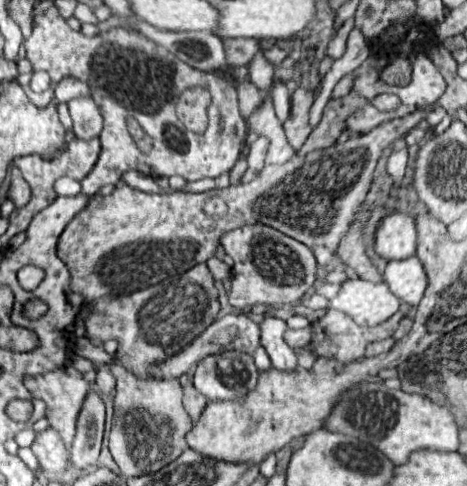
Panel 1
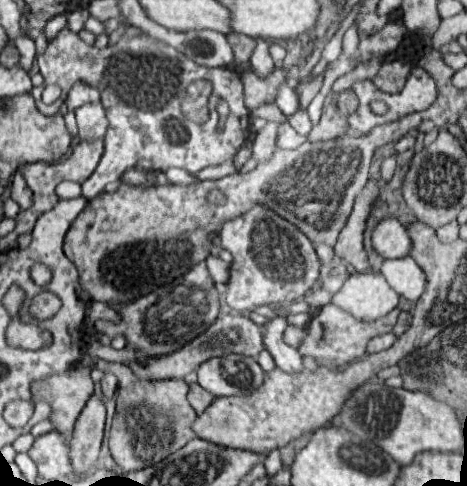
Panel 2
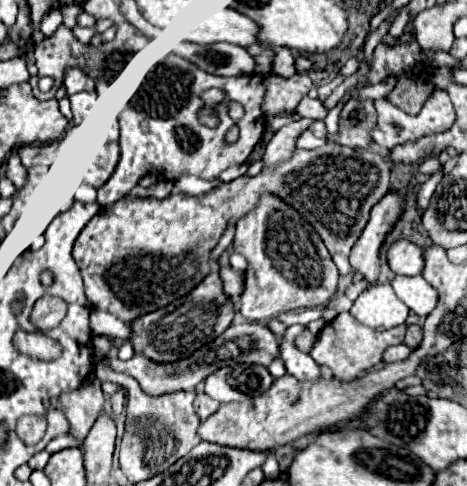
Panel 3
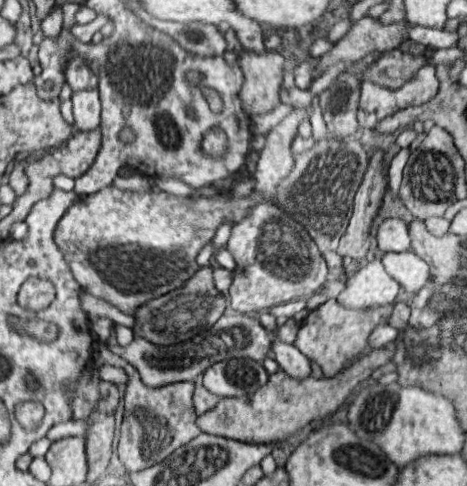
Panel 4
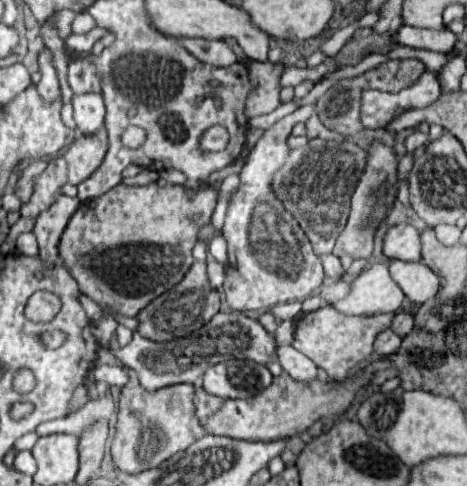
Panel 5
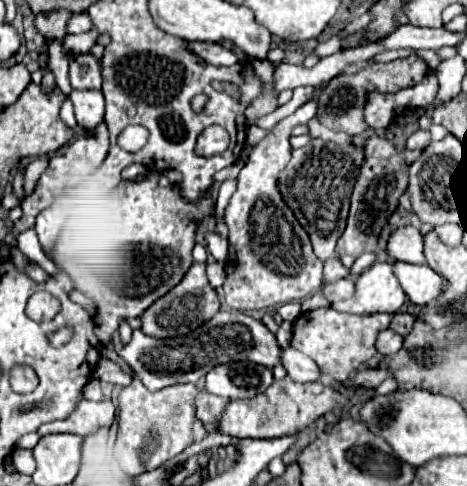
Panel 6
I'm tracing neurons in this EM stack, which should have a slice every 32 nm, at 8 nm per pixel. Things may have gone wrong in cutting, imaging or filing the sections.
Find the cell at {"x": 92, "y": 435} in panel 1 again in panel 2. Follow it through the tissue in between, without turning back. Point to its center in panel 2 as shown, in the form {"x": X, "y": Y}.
{"x": 85, "y": 447}

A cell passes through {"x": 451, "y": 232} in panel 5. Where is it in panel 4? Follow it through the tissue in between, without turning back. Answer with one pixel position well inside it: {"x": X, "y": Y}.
{"x": 439, "y": 227}

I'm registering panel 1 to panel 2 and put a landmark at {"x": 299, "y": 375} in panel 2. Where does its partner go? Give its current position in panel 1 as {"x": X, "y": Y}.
{"x": 297, "y": 376}

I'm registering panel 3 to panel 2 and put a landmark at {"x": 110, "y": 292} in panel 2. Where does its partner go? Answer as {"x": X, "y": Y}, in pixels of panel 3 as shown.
{"x": 114, "y": 303}

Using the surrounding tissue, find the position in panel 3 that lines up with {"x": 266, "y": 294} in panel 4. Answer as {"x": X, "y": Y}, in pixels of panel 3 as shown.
{"x": 280, "y": 299}

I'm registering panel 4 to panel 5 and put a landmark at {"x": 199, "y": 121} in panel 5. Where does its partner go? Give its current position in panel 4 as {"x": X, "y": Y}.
{"x": 193, "y": 122}

